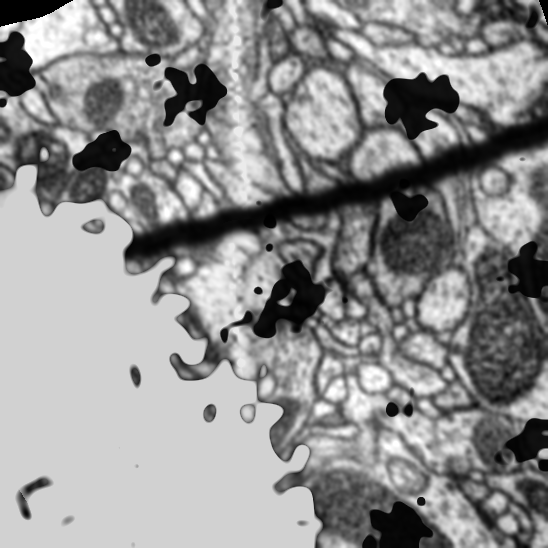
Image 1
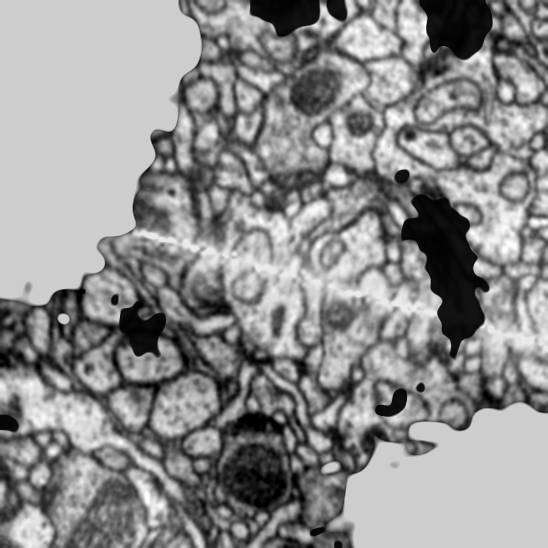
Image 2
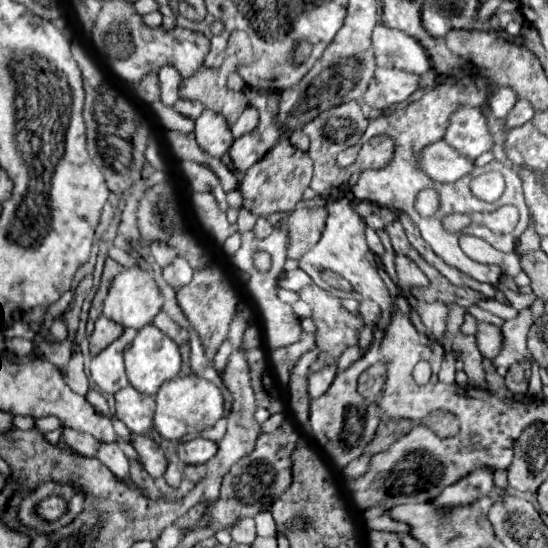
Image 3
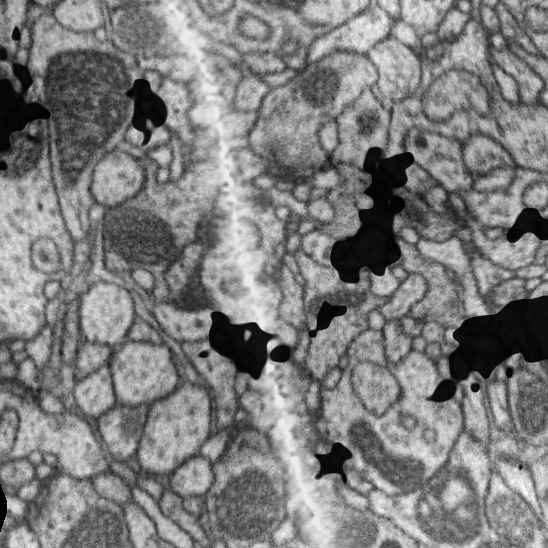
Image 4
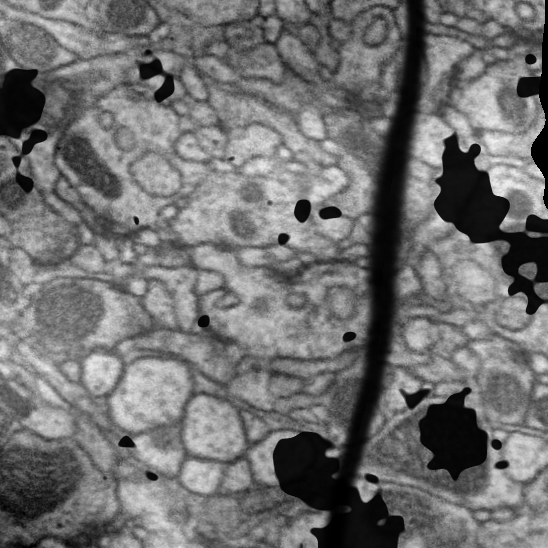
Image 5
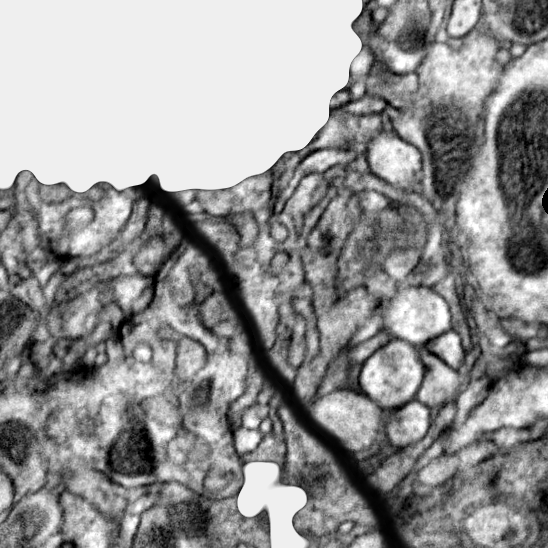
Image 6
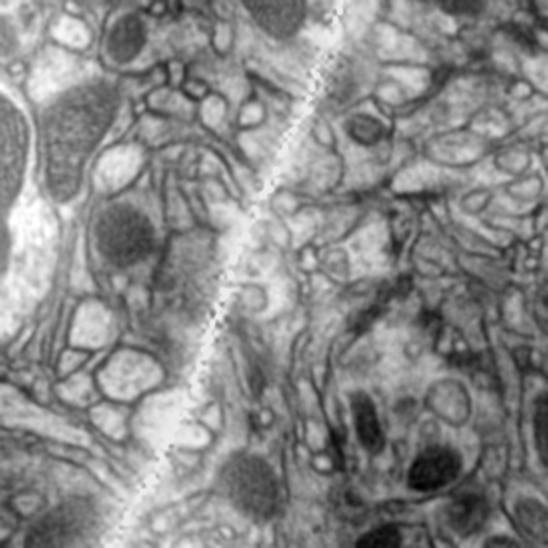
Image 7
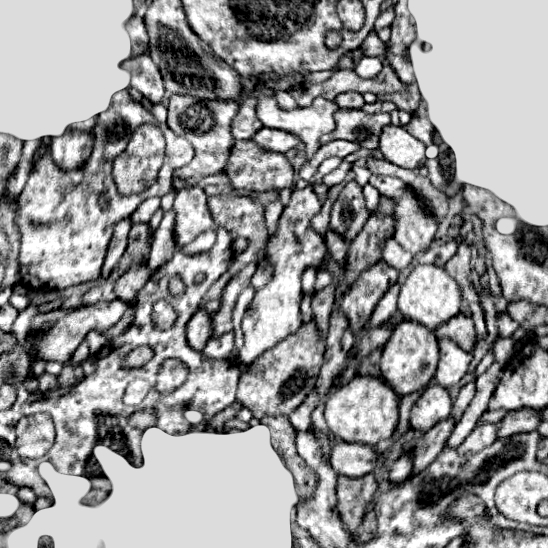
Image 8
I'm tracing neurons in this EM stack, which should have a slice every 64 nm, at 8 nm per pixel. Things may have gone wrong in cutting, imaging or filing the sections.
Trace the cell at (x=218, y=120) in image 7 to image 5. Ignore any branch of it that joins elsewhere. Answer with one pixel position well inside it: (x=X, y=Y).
(x=420, y=333)

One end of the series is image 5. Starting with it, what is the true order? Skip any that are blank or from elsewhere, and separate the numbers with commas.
5, 4, 2, 1, 7, 3, 6, 8

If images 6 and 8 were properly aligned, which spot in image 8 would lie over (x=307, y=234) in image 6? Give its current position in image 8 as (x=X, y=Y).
(x=329, y=208)

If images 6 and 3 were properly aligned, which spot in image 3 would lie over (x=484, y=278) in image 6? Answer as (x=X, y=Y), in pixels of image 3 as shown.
(x=72, y=255)

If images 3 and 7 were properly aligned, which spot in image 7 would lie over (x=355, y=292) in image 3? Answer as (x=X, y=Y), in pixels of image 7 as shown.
(x=359, y=280)

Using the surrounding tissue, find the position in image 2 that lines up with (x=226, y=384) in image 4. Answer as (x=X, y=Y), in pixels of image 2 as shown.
(x=232, y=374)

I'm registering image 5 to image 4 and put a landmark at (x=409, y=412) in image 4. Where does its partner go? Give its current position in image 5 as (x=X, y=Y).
(x=129, y=136)

